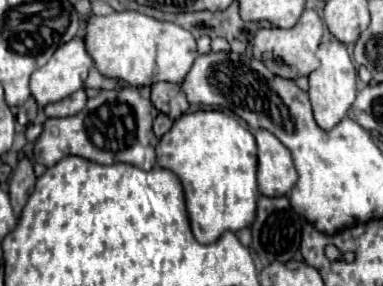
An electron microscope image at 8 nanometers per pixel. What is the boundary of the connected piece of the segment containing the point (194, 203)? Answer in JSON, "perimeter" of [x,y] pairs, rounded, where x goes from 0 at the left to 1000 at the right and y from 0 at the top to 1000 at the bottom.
{"perimeter":[[[574,385],[470,406],[407,510],[418,587],[454,601],[480,657],[496,797],[522,853],[564,846],[580,811],[632,804],[668,755],[668,490],[648,448]]]}

